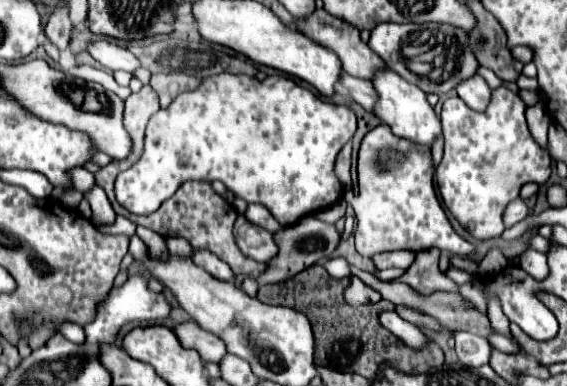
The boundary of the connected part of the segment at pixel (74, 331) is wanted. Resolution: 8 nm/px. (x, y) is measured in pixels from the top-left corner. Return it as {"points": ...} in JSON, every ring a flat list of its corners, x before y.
{"points":[[65,322,65,324,61,324,59,332,61,332,61,334,63,334,67,340,71,340,71,342,77,342,77,344,85,340,83,328,81,328,81,326,77,326,77,324,71,324,71,322]]}

